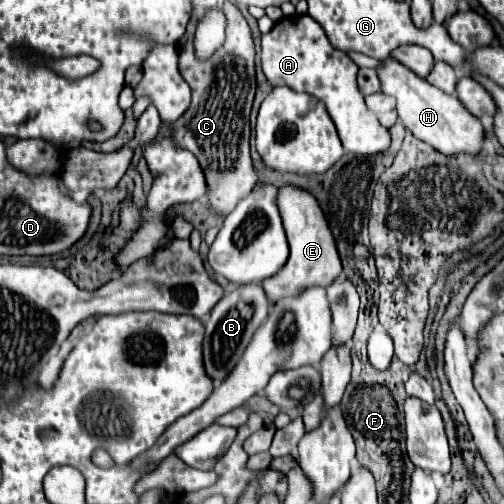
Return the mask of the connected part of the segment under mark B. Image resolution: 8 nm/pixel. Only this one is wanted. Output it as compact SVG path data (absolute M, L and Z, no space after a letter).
M241 284L233 292L225 294L217 306L209 312L209 320L205 322L205 340L203 340L203 360L205 370L213 380L225 380L229 372L235 368L237 360L243 356L253 332L263 324L269 316L269 300L261 284Z

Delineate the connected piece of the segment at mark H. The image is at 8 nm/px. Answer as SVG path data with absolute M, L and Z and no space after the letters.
M393 58L385 60L385 66L377 70L381 78L381 90L393 98L397 98L397 112L399 118L405 122L405 126L413 132L415 138L421 142L433 146L445 156L453 154L479 154L481 144L485 140L485 128L479 118L469 114L463 104L457 100L457 96L449 96L441 92L439 88L433 88L429 82L413 74L409 68L399 64Z

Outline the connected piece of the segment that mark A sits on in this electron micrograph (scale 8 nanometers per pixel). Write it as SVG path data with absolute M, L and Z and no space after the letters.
M307 14L285 16L261 40L261 64L271 86L289 86L297 92L309 92L319 98L337 126L345 152L379 154L391 146L391 134L367 110L363 94L357 88L357 64L325 40L323 28Z

